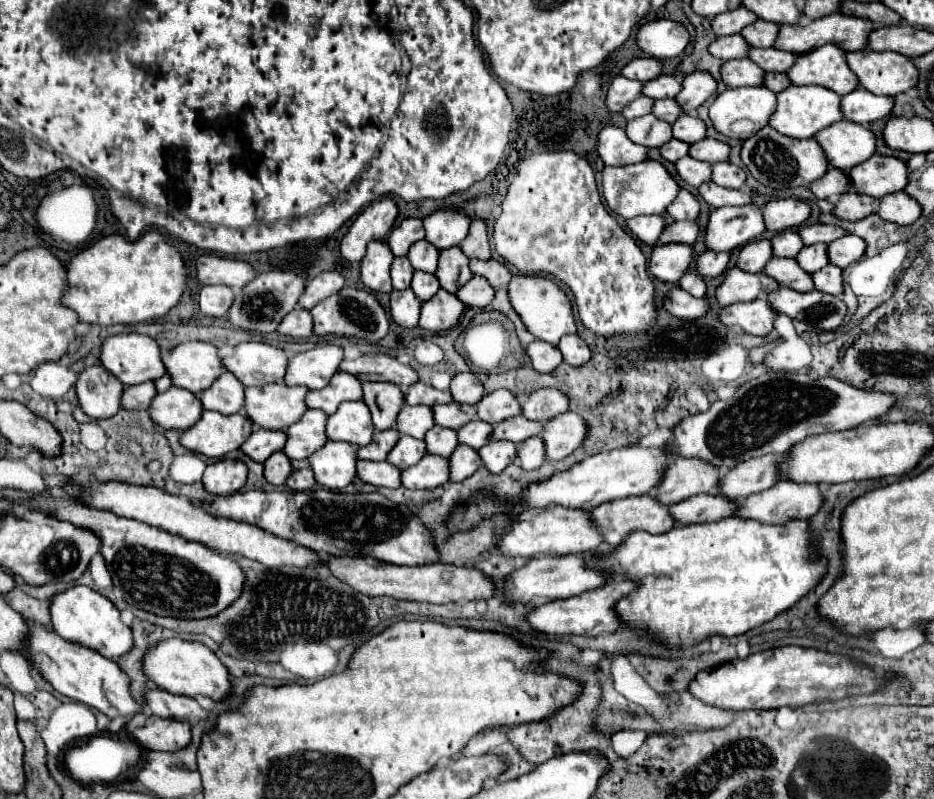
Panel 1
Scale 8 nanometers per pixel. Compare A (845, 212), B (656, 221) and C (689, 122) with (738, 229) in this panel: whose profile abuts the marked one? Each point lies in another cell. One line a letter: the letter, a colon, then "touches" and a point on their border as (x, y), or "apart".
A: apart
B: apart
C: apart

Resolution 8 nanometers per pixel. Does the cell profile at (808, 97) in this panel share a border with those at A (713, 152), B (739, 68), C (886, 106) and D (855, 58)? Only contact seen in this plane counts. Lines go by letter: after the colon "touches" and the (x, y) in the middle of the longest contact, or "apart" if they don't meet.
A: apart
B: apart
C: touches (841, 106)
D: apart

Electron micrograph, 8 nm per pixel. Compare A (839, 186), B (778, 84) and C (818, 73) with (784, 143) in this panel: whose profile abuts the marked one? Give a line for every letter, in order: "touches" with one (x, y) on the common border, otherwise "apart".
A: touches (819, 178)
B: apart
C: apart

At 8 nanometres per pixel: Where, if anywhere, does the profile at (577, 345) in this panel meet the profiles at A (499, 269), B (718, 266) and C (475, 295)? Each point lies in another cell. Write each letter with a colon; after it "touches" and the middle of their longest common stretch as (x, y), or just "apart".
A: apart
B: apart
C: apart

